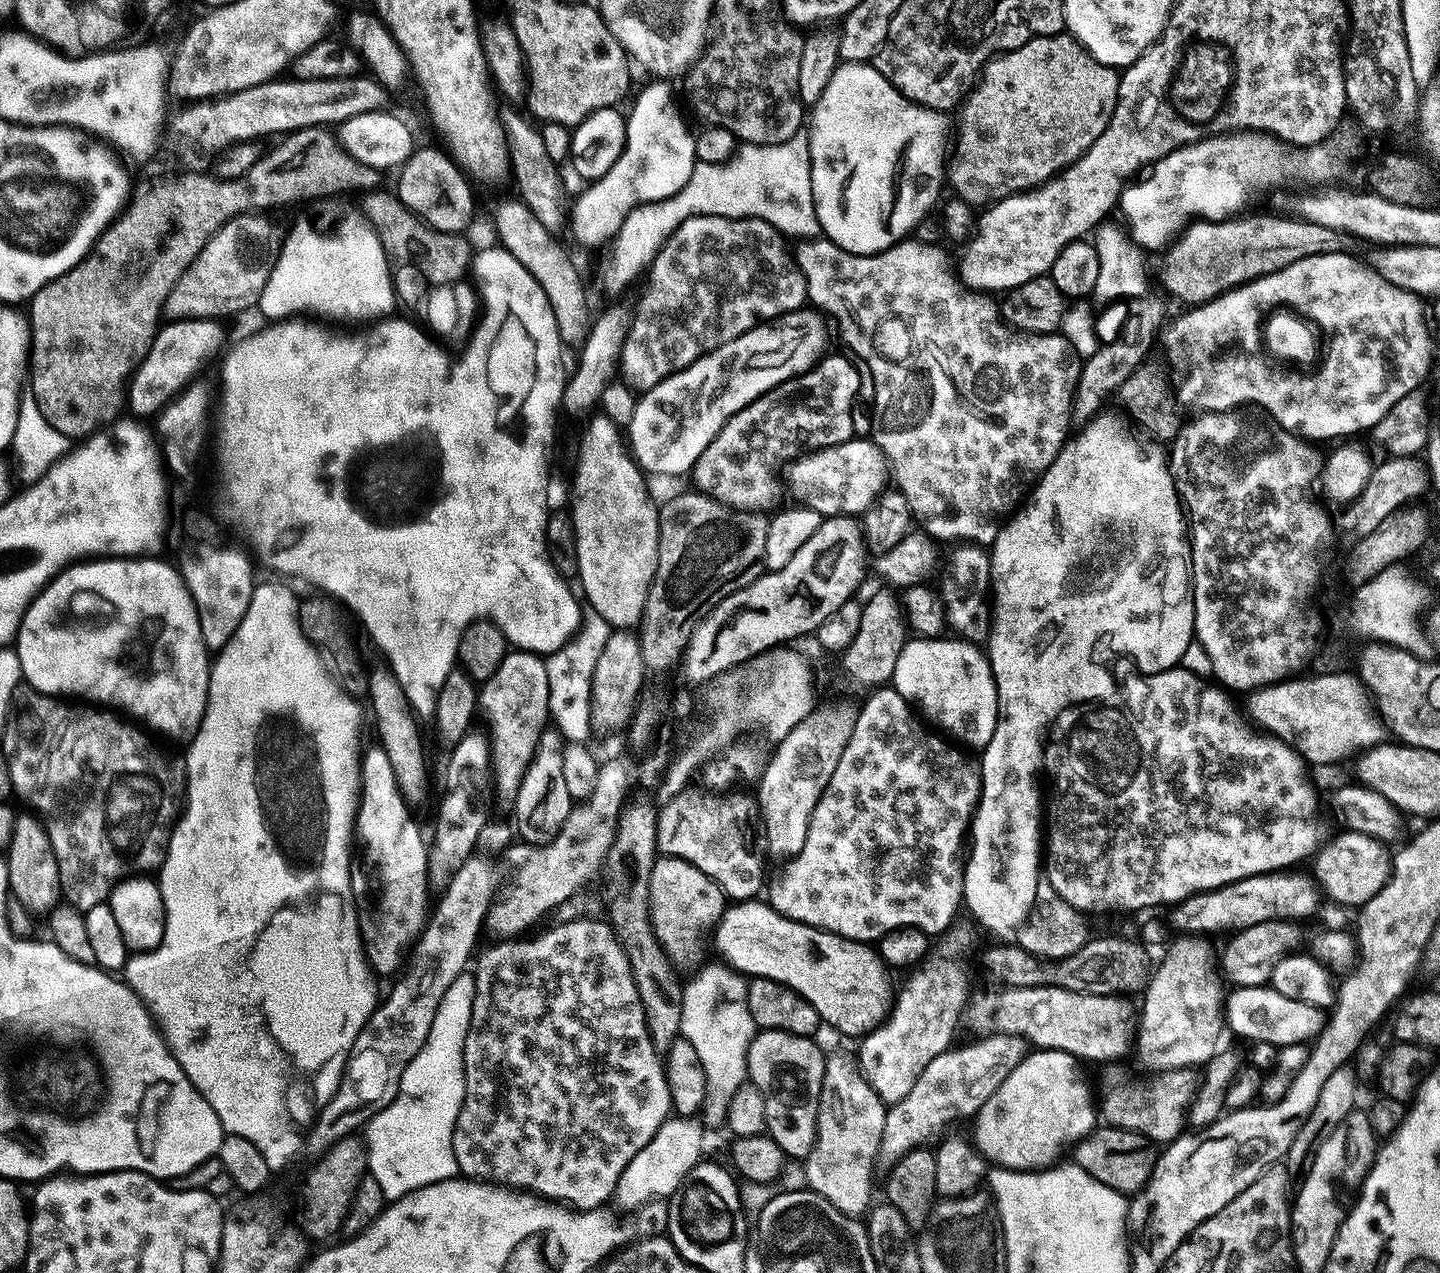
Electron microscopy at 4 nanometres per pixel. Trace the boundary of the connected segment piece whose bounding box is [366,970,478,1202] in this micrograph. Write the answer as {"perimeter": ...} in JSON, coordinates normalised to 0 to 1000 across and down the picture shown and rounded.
{"perimeter":[[[323,762],[320,767],[313,771],[310,781],[307,781],[307,787],[304,787],[304,793],[301,797],[301,804],[299,806],[299,812],[296,812],[296,819],[290,828],[282,837],[278,848],[278,855],[271,866],[254,884],[254,900],[256,917],[258,926],[265,932],[267,943],[278,943],[282,937],[294,933],[297,930],[303,930],[306,927],[313,927],[317,923],[317,910],[314,892],[318,878],[318,872],[322,865],[322,822],[324,812],[326,809],[328,794],[332,790],[332,771]]]}

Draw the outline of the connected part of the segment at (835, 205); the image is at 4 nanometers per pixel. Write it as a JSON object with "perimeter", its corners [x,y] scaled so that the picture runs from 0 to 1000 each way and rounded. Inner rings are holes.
{"perimeter":[[[583,49],[580,51],[576,56],[575,64],[573,66],[573,69],[570,72],[570,75],[567,77],[567,80],[563,82],[563,90],[560,94],[560,104],[561,101],[561,119],[560,119],[560,125],[562,130],[562,140],[564,144],[564,156],[565,156],[565,162],[566,163],[566,167],[567,168],[567,173],[569,175],[569,181],[572,183],[573,186],[576,189],[578,189],[581,192],[581,195],[584,195],[585,196],[588,196],[588,198],[592,199],[593,201],[606,201],[608,198],[614,198],[617,195],[620,195],[622,192],[626,191],[631,185],[631,182],[633,178],[635,178],[636,175],[638,174],[639,172],[641,171],[642,169],[644,168],[644,166],[647,165],[647,163],[650,160],[650,156],[653,154],[653,147],[656,147],[657,145],[657,125],[656,126],[656,122],[659,122],[660,119],[660,107],[658,110],[658,94],[655,87],[653,86],[645,86],[642,84],[640,82],[635,82],[633,79],[630,79],[626,72],[622,70],[622,68],[617,64],[614,59],[610,56],[608,52],[603,49]]]}

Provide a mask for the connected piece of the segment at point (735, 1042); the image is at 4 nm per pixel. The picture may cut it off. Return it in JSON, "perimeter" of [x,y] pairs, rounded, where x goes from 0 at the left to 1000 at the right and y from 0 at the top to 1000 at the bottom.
{"perimeter":[[[501,757],[487,760],[484,764],[485,767],[478,775],[476,774],[472,785],[474,793],[472,811],[482,822],[491,847],[488,881],[492,886],[501,885],[504,881],[508,861],[513,852],[518,848],[519,822],[526,810],[520,793],[517,766]]]}

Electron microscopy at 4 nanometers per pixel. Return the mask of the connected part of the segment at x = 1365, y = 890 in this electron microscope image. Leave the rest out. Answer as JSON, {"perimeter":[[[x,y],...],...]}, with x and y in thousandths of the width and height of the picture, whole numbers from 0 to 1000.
{"perimeter":[[[933,652],[931,657],[926,658],[922,664],[921,663],[916,667],[913,673],[915,676],[913,687],[919,700],[922,703],[923,701],[922,704],[926,708],[935,712],[943,709],[942,711],[946,712],[960,700],[967,687],[967,673],[961,667],[963,665],[958,660],[949,654]]]}

